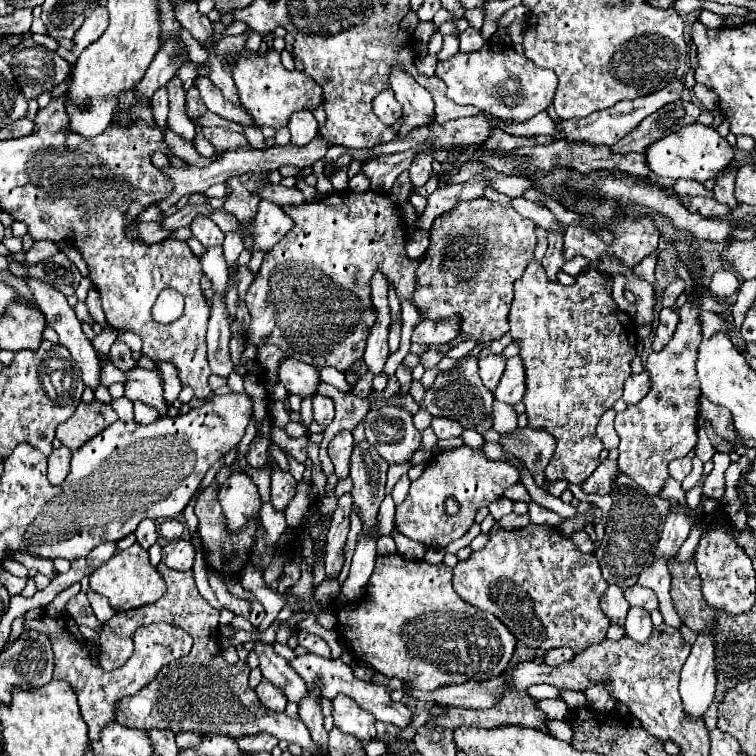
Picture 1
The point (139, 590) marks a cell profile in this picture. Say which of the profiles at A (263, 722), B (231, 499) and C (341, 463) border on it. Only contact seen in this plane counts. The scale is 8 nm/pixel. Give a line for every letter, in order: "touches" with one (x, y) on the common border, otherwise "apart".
A: touches (151, 602)
B: apart
C: apart

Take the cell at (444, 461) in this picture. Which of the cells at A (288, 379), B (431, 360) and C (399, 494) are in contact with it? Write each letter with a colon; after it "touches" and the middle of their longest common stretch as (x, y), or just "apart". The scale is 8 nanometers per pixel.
A: apart
B: apart
C: touches (405, 496)

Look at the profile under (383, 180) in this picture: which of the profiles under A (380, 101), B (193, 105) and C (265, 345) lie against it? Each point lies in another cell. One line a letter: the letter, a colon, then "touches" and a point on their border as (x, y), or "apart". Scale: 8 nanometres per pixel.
A: apart
B: apart
C: touches (380, 191)

